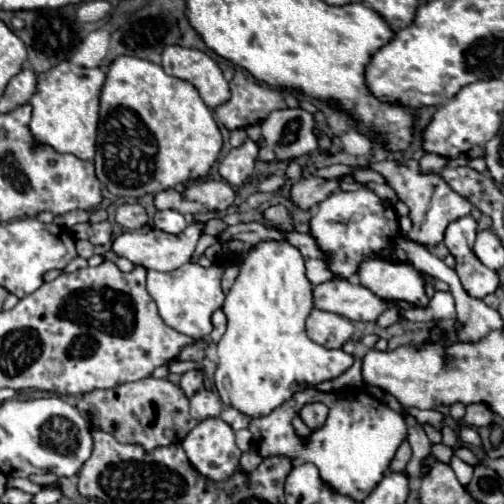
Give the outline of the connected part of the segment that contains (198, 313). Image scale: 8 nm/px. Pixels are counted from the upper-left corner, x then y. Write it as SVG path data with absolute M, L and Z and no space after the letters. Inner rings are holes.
M184 264L172 272L148 270L148 294L154 298L162 320L192 338L208 338L212 332L212 314L222 308L224 292L220 288L222 270L218 264L202 268L200 264Z

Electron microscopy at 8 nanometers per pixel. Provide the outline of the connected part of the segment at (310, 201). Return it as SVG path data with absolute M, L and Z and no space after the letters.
M308 176L292 186L290 196L292 196L294 204L298 204L302 210L310 210L316 204L320 204L322 200L326 200L338 188L340 188L340 178L324 180L320 176Z

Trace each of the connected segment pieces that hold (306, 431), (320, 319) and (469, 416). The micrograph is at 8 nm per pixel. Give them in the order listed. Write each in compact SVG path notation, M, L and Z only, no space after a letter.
M294 416L294 418L292 418L292 426L294 426L296 434L302 438L302 442L304 442L304 444L308 444L308 438L310 438L312 430L310 430L302 420L300 420L300 416Z
M312 310L306 320L308 338L324 348L342 348L354 334L354 326L348 318L324 310Z
M470 404L466 408L466 416L464 416L462 424L464 426L476 426L476 428L478 426L490 426L492 418L494 418L494 414L490 412L488 406L484 406L484 404Z

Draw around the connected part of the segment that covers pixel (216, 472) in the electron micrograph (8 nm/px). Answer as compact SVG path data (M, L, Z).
M208 418L208 420L202 420L184 440L182 440L182 446L186 450L186 456L188 460L192 462L192 466L206 478L214 480L214 482L222 482L222 480L228 480L238 464L240 464L240 448L236 446L236 440L234 440L234 430L230 424L226 424L222 418Z

